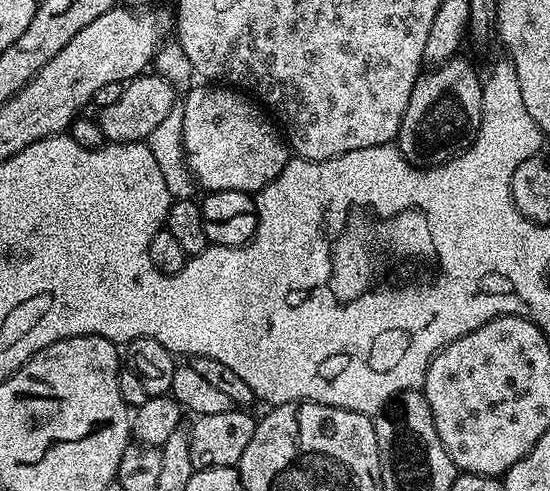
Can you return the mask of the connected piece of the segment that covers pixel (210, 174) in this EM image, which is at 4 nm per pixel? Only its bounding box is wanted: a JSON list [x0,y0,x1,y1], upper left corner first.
[178,86,290,194]

